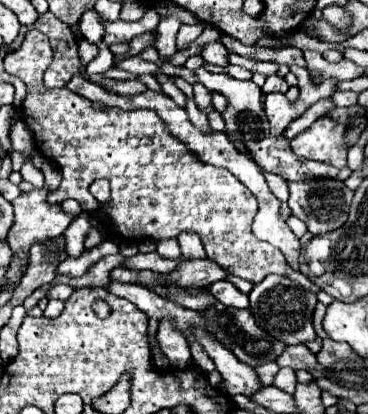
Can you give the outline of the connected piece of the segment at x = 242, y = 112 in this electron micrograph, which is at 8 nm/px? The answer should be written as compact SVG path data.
M203 67L198 68L196 71L200 83L204 87L208 87L210 91L218 91L222 93L226 99L228 99L228 107L226 111L222 113L224 121L226 121L226 133L230 133L232 137L236 137L238 141L242 141L250 155L254 157L254 161L268 173L274 173L274 175L280 175L284 181L306 181L306 179L338 179L338 181L346 181L352 171L348 167L344 169L336 169L332 165L326 165L326 163L320 163L320 161L306 161L300 157L296 157L290 149L290 143L284 135L280 137L272 137L268 133L268 119L264 117L264 109L260 105L260 95L262 95L262 89L254 83L254 81L238 81L238 79L232 79L228 75L214 75L210 71L206 71Z

